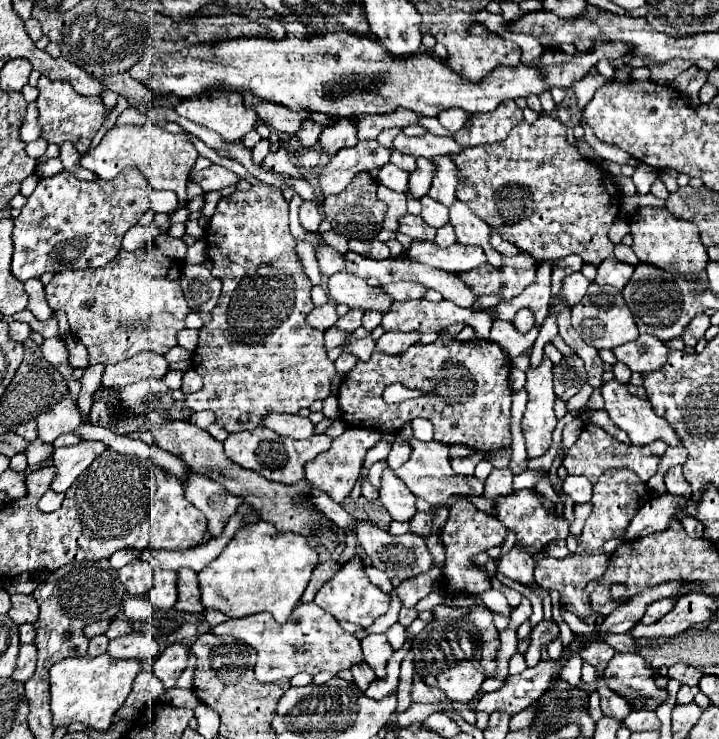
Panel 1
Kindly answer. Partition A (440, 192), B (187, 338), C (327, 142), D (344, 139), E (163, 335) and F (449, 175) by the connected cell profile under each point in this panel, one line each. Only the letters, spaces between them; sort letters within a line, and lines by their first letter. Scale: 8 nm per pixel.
A F
B
C D
E

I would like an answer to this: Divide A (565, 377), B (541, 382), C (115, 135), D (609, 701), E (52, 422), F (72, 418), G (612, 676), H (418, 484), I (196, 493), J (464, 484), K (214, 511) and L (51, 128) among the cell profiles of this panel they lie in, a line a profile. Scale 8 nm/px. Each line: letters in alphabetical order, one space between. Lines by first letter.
A
B
C
D
E F
G
H J
I K
L

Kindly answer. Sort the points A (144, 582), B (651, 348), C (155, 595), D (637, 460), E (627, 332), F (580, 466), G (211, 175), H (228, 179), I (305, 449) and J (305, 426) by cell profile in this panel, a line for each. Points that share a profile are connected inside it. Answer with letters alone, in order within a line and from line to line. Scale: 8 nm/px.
A
B
C
D F
E
G H
I
J

